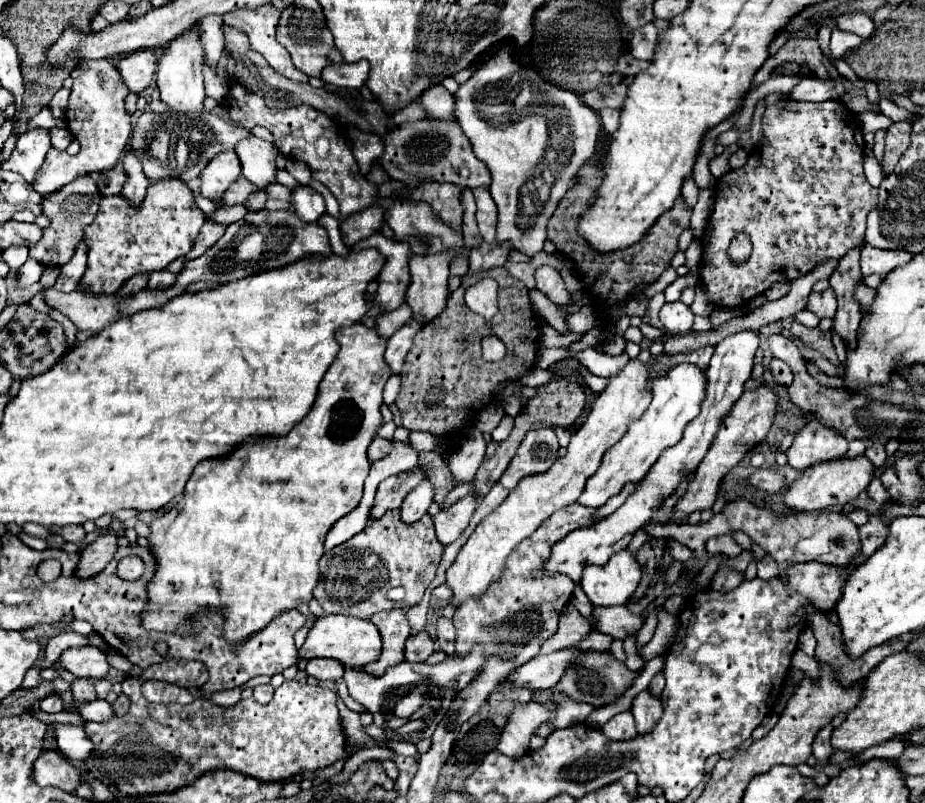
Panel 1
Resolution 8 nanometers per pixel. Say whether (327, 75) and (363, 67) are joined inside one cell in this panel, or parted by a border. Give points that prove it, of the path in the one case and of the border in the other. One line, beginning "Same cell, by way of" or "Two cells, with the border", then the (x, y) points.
Same cell, by way of (345, 70)

